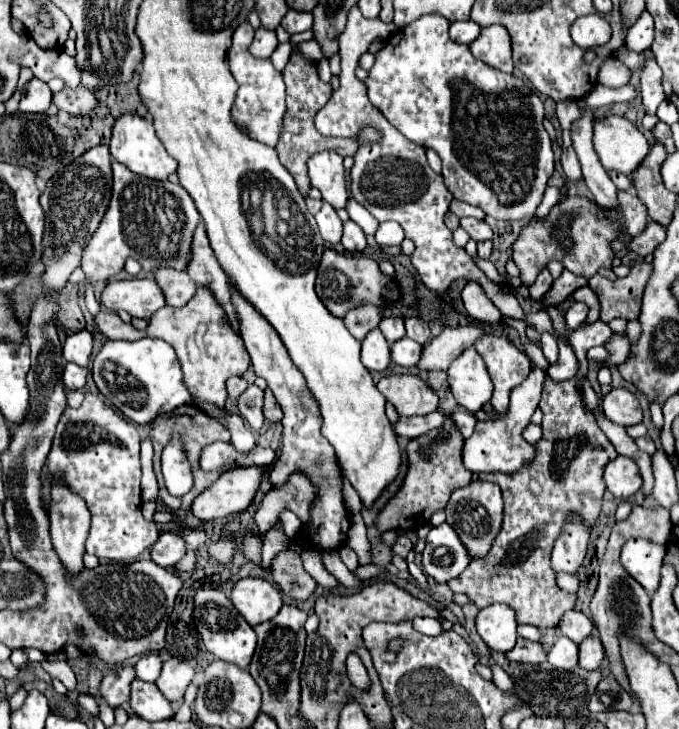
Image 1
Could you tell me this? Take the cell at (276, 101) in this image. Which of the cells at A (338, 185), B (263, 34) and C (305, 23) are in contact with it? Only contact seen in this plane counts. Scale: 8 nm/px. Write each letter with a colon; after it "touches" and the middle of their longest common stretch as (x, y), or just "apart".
A: apart
B: touches (251, 52)
C: apart

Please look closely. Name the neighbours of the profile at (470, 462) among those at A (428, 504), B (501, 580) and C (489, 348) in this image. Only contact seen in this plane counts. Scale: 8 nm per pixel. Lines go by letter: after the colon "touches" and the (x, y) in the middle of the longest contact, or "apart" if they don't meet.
A: touches (462, 459)
B: touches (517, 469)
C: touches (512, 389)

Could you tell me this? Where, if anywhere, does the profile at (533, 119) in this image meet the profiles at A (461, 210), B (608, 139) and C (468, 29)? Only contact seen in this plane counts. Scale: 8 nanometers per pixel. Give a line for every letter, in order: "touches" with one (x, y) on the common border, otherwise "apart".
A: touches (472, 205)
B: apart
C: touches (454, 40)

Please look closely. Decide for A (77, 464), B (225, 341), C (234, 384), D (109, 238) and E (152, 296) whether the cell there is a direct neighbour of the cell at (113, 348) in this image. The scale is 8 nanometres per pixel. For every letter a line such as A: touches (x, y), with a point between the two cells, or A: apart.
A: touches (116, 408)
B: touches (177, 360)
C: apart
D: apart
E: apart

